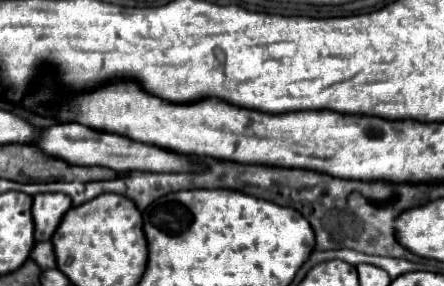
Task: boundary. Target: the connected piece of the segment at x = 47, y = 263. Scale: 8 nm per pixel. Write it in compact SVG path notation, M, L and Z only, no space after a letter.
M37 242L33 252L31 252L31 258L41 266L41 270L49 270L49 268L57 266L51 242Z

